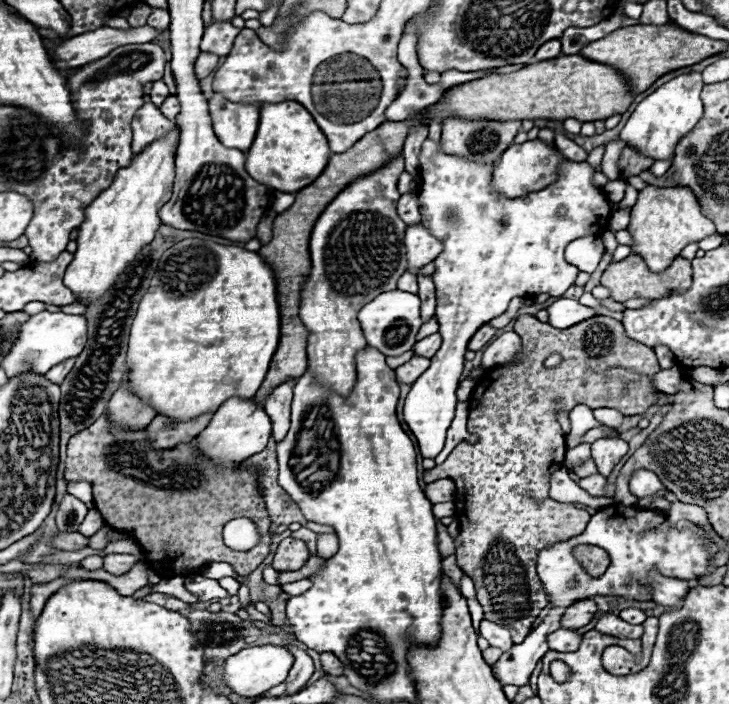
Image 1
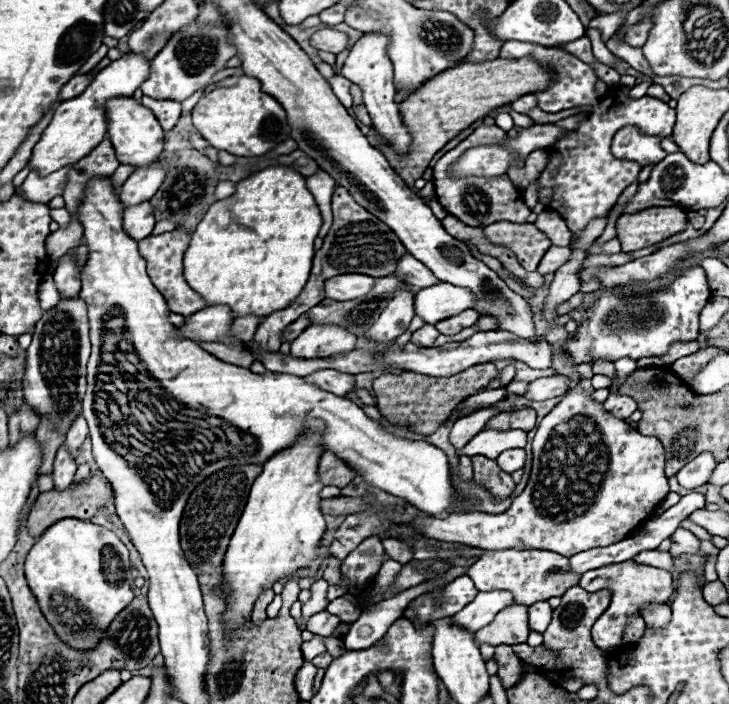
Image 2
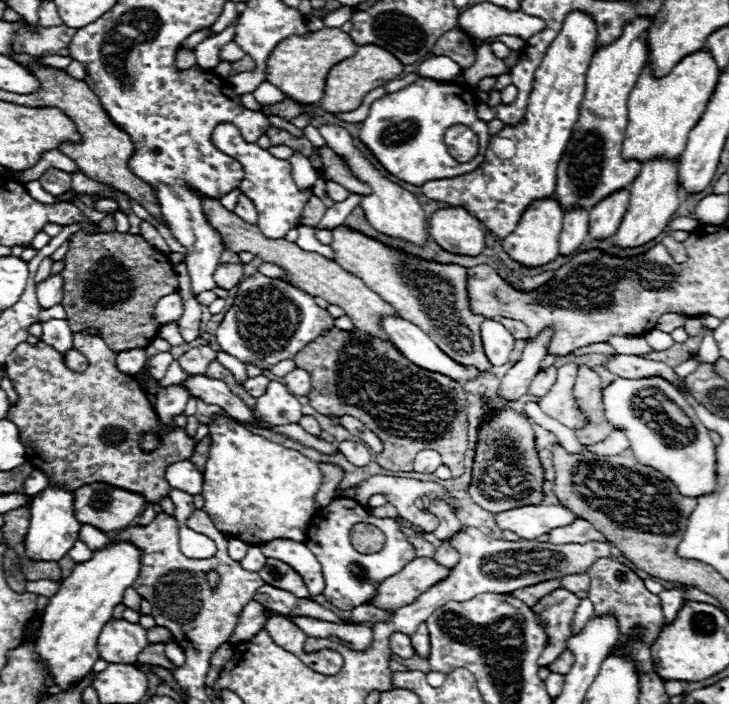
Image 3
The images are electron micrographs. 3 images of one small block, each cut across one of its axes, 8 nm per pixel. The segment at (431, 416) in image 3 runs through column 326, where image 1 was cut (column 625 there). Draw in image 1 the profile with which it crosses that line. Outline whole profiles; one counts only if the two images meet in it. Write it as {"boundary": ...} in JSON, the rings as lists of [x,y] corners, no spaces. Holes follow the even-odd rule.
{"boundary":[[[518,316],[516,318],[516,324],[514,324],[514,332],[522,338],[522,344],[524,344],[524,360],[514,360],[512,364],[508,366],[502,366],[502,368],[492,368],[492,370],[486,370],[480,380],[478,380],[478,386],[474,388],[474,394],[470,396],[470,416],[468,416],[468,432],[470,434],[476,434],[478,436],[478,442],[476,444],[470,444],[466,440],[462,440],[454,450],[452,454],[442,462],[438,464],[436,468],[432,470],[424,470],[424,482],[426,484],[436,481],[441,478],[452,478],[456,482],[456,498],[454,498],[454,504],[456,504],[456,520],[460,524],[460,534],[458,534],[458,540],[454,542],[456,544],[456,558],[458,558],[458,566],[474,580],[474,586],[476,586],[476,598],[478,602],[482,604],[484,608],[484,620],[492,620],[508,630],[512,630],[514,634],[520,636],[520,642],[528,636],[528,632],[532,630],[532,622],[536,620],[536,616],[540,614],[540,610],[548,604],[548,596],[544,594],[544,588],[540,584],[540,578],[536,574],[536,558],[538,558],[538,552],[544,548],[544,546],[550,546],[550,544],[556,544],[560,540],[568,540],[572,536],[580,536],[580,532],[584,532],[588,520],[590,520],[590,514],[586,510],[580,510],[576,508],[574,504],[560,504],[556,500],[552,500],[548,496],[548,482],[550,482],[550,476],[552,472],[556,472],[562,462],[564,462],[564,452],[566,452],[566,440],[564,440],[564,432],[560,430],[560,424],[556,420],[556,414],[560,410],[572,410],[578,400],[580,402],[592,402],[592,408],[616,408],[620,410],[624,416],[636,416],[636,414],[644,414],[650,406],[654,406],[658,402],[658,398],[662,396],[662,392],[658,388],[652,388],[652,376],[656,372],[660,372],[660,366],[658,366],[658,358],[654,354],[652,348],[644,346],[644,344],[636,344],[636,340],[628,340],[626,332],[624,332],[624,326],[614,320],[614,318],[608,318],[608,316],[594,316],[594,318],[588,318],[572,328],[566,328],[566,330],[558,330],[558,328],[552,328],[550,324],[542,324],[540,320],[536,320],[534,316]],[[550,354],[560,354],[562,356],[562,362],[560,366],[556,368],[544,368],[542,362],[550,356]],[[556,396],[562,398],[560,404],[556,404]]]}

